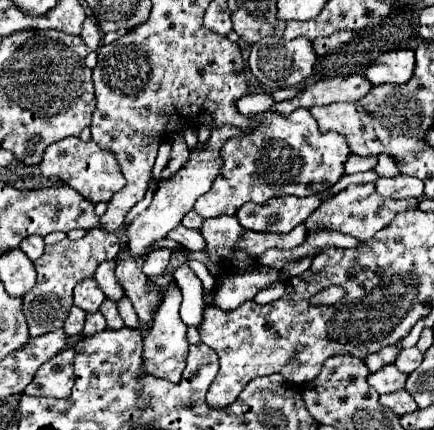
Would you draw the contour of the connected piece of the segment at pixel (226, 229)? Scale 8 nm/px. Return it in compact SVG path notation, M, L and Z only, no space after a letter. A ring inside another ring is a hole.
M218 216L218 218L206 218L202 228L200 228L202 236L204 236L204 242L206 242L206 254L208 254L208 260L210 264L214 266L230 266L232 260L234 260L234 254L238 250L246 250L248 258L258 264L260 256L268 250L268 248L280 248L280 250L290 250L290 248L296 248L300 244L304 244L306 236L308 236L308 230L304 224L296 226L292 232L280 236L280 234L260 234L260 232L252 232L252 230L246 230L240 226L240 222L236 220L236 216Z

